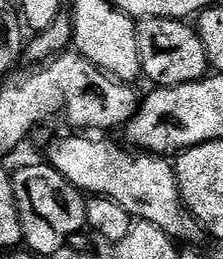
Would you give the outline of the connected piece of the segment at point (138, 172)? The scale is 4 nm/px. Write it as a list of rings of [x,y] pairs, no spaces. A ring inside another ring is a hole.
[[[63,137],[52,143],[49,164],[61,171],[61,175],[65,175],[65,179],[83,190],[84,194],[108,197],[121,203],[132,218],[161,227],[161,231],[170,235],[172,241],[199,243],[205,237],[205,230],[183,204],[174,164],[166,156],[132,151],[120,145],[94,141],[91,137]]]

